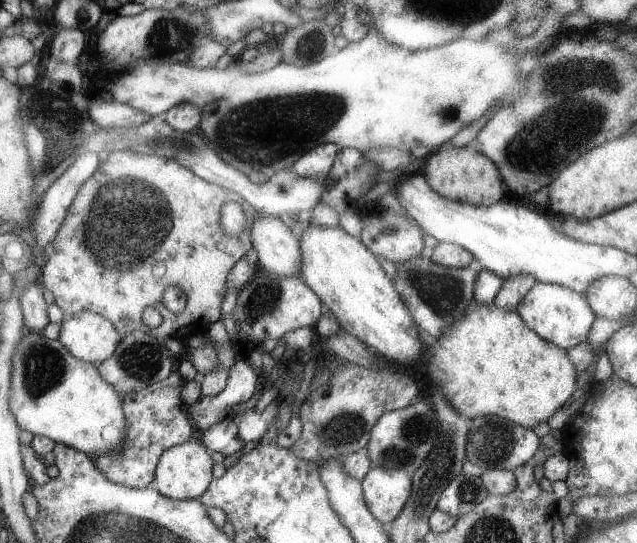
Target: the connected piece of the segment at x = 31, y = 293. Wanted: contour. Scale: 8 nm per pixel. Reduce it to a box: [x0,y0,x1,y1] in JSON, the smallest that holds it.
[21,282,50,333]

